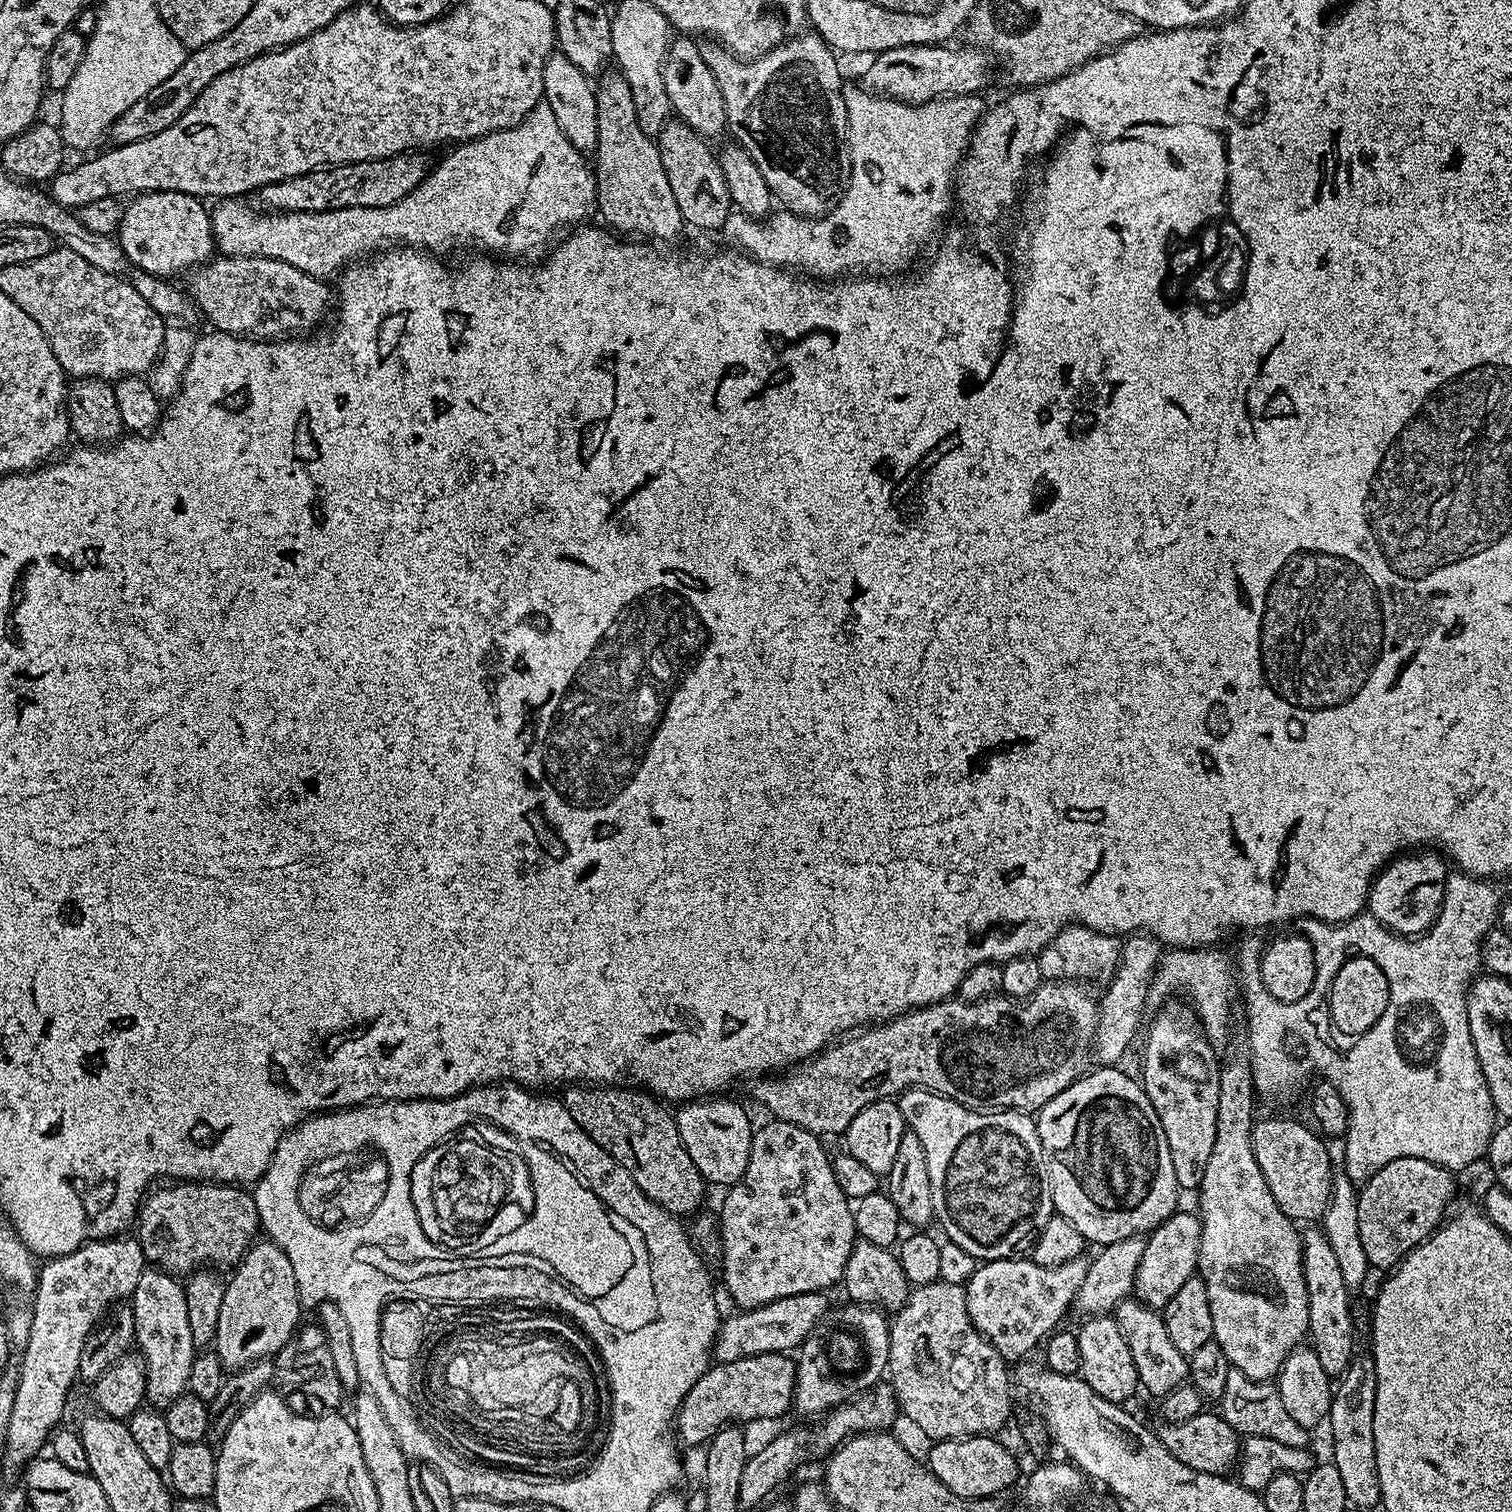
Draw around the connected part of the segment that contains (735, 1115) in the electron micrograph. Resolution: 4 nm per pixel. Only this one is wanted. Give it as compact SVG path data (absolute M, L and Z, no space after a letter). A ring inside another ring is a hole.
M701 1098L684 1102L674 1112L682 1146L686 1146L686 1154L690 1154L694 1166L698 1166L709 1185L731 1186L738 1183L742 1174L746 1174L746 1166L750 1162L754 1123L742 1105L724 1099L728 1098Z

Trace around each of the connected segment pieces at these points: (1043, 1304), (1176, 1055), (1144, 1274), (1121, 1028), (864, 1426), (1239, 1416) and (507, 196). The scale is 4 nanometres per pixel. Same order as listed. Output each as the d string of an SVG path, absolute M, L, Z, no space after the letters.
M1087 1255L1062 1262L1058 1266L1042 1266L1031 1258L1013 1258L1011 1260L985 1260L966 1283L966 1310L974 1326L998 1350L1005 1362L1023 1361L1032 1351L1039 1349L1053 1332L1057 1331L1060 1319L1069 1315L1074 1298L1086 1279L1090 1263Z
M1181 999L1169 1000L1172 1001L1165 1006L1164 1012L1158 1013L1156 1021L1148 1028L1148 1041L1144 1044L1142 1083L1158 1114L1158 1122L1162 1122L1162 1130L1170 1146L1170 1162L1174 1162L1177 1189L1196 1190L1202 1182L1202 1174L1206 1174L1210 1150L1214 1150L1214 1126L1218 1126L1218 1078L1221 1061L1218 1059L1218 1052L1216 1056L1215 1050L1200 1037L1197 1013L1187 1003L1184 1005L1178 1001Z
M1177 1210L1172 1217L1162 1221L1157 1228L1147 1233L1144 1240L1142 1262L1136 1271L1132 1291L1135 1299L1147 1308L1162 1310L1178 1294L1178 1290L1191 1276L1197 1275L1198 1250L1202 1238L1200 1217L1195 1211Z
M1133 934L1121 943L1120 964L1111 980L1107 981L1105 988L1108 989L1105 990L1104 997L1101 995L1098 1000L1100 1018L1096 1023L1094 1041L1094 1060L1097 1060L1097 1065L1119 1065L1120 1059L1127 1054L1128 1047L1140 1028L1140 1019L1148 1004L1148 991L1153 991L1156 969L1159 968L1161 959L1162 945L1155 936Z
M881 1382L868 1392L857 1396L855 1400L847 1400L833 1408L831 1412L825 1412L816 1432L812 1428L792 1428L789 1432L780 1432L769 1444L764 1444L760 1449L753 1451L748 1457L746 1466L742 1470L742 1482L740 1483L741 1509L756 1508L763 1505L769 1499L768 1495L795 1470L799 1464L804 1464L808 1456L821 1456L827 1458L852 1436L861 1436L863 1432L882 1432L891 1429L892 1423L898 1420L898 1403L896 1392L891 1383Z
M1229 1367L1226 1374L1226 1390L1218 1401L1218 1412L1241 1437L1261 1436L1262 1438L1274 1438L1286 1446L1309 1447L1309 1429L1298 1426L1298 1422L1290 1418L1286 1406L1282 1406L1279 1387L1266 1380L1246 1378L1246 1374L1242 1374L1234 1367Z
M546 103L537 104L535 110L518 126L492 132L479 140L457 143L452 150L449 156L441 158L440 165L437 168L435 165L417 188L406 194L406 198L385 208L339 208L325 212L265 211L261 214L255 207L252 209L244 204L248 202L243 199L221 199L217 203L220 205L210 212L215 247L225 256L265 256L278 262L290 262L290 266L317 278L329 278L336 271L337 275L345 266L359 261L356 260L359 256L368 258L389 246L408 245L441 254L463 244L477 244L485 248L488 254L499 254L504 258L525 256L528 260L539 261L549 251L553 243L551 240L563 228L571 229L584 222L579 220L586 219L591 212L593 215L596 208L593 169L589 161L588 164L584 161L587 160L585 153L576 149L566 134L562 134L554 118L554 110L550 110Z

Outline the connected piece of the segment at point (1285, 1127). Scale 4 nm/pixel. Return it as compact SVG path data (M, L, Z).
M1272 1116L1269 1120L1257 1119L1252 1126L1252 1149L1258 1166L1262 1166L1262 1178L1266 1178L1266 1186L1270 1186L1274 1202L1278 1202L1278 1210L1293 1222L1319 1221L1332 1197L1332 1156L1324 1145L1327 1143L1305 1124Z

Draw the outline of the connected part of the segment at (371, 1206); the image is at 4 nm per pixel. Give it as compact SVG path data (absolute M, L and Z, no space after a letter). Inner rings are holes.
M351 1148L310 1156L297 1176L296 1205L312 1227L324 1232L350 1232L378 1210L390 1186L391 1174L391 1163L376 1152L368 1155ZM344 1166L356 1166L356 1174L352 1176L352 1170Z

